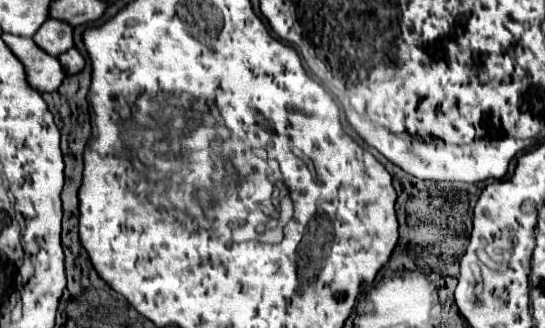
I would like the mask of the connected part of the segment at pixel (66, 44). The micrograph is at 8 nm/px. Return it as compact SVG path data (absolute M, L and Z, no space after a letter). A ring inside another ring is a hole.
M47 20L37 34L33 34L33 42L51 56L59 56L73 48L73 28L59 20Z

